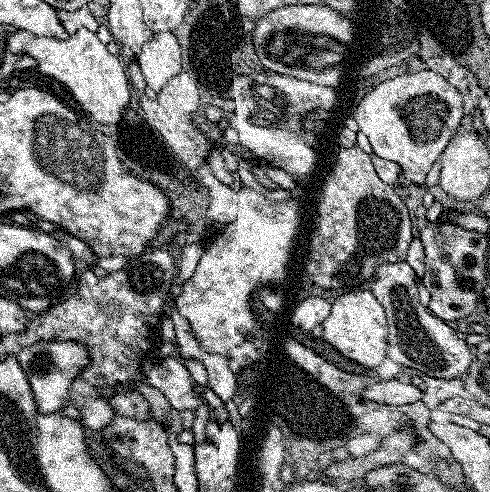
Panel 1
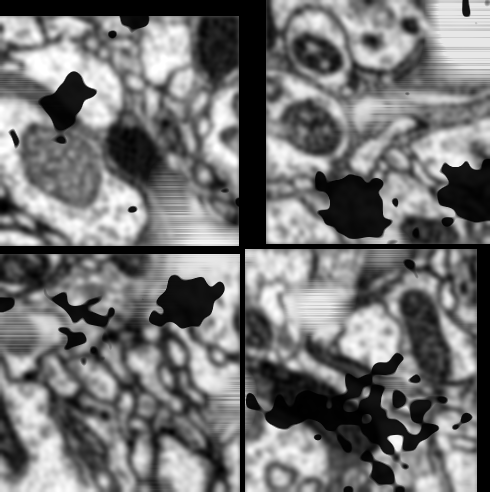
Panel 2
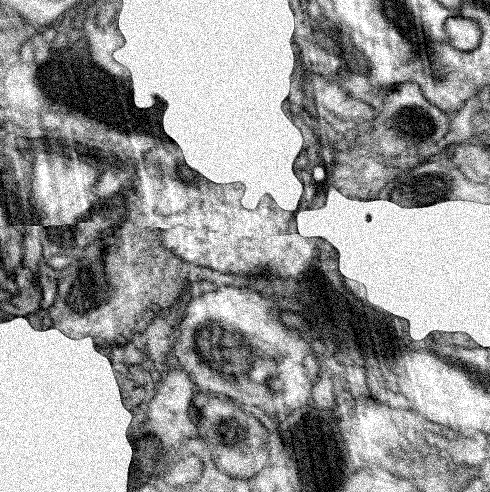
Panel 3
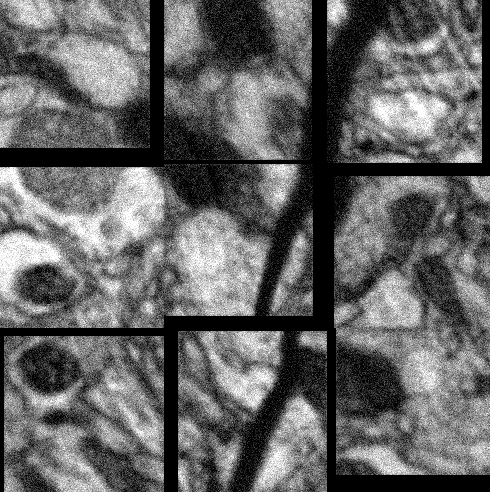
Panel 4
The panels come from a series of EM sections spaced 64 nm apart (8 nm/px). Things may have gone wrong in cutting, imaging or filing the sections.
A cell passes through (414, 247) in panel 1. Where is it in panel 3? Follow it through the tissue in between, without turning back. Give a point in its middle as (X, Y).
(49, 287)

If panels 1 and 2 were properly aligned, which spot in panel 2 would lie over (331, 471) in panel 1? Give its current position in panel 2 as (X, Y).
(365, 490)

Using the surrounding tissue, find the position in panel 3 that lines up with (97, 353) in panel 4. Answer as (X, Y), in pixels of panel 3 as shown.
(362, 150)

